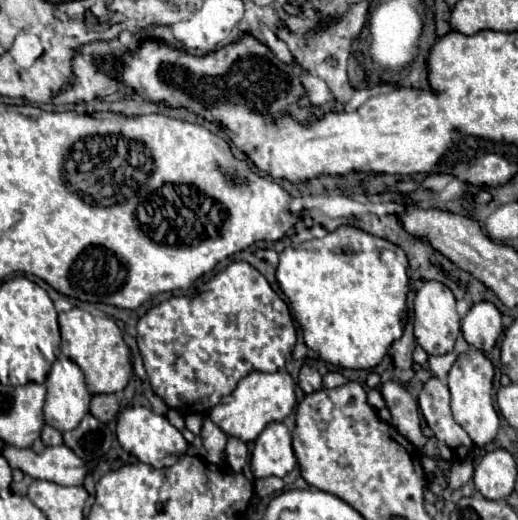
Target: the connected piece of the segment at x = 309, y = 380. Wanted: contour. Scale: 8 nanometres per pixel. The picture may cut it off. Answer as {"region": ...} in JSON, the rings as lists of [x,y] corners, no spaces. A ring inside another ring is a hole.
{"region":[[[302,366],[300,370],[300,376],[298,376],[298,386],[306,392],[306,394],[312,394],[316,390],[322,388],[322,376],[316,368],[310,368],[310,366]]]}

